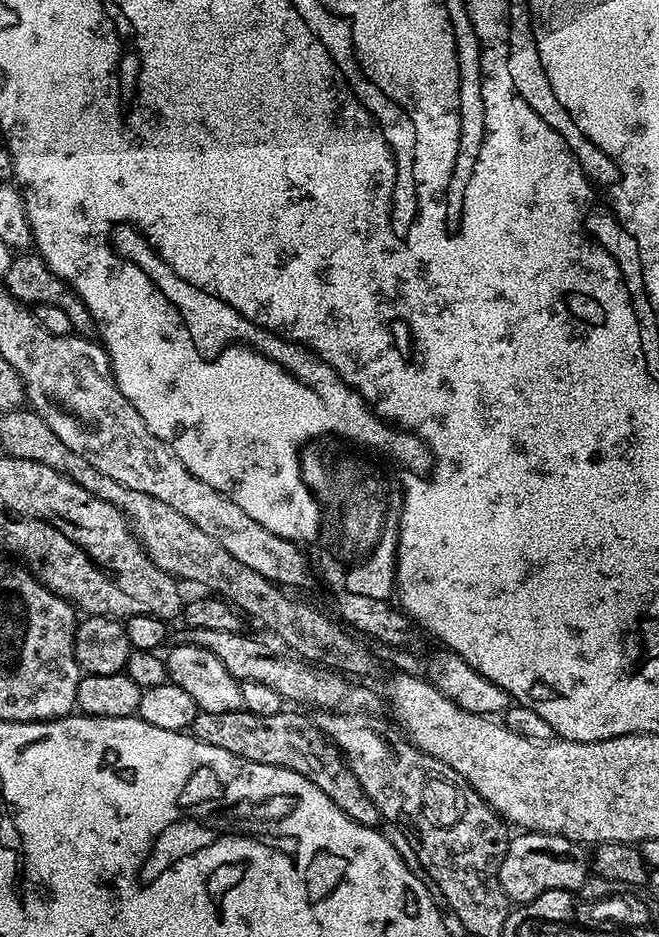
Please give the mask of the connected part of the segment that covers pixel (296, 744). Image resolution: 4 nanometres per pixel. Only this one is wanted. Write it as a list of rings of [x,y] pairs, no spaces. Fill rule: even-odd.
[[[281,710],[278,714],[254,714],[253,712],[227,712],[226,714],[210,714],[209,712],[197,711],[194,722],[190,729],[190,735],[198,742],[206,742],[206,746],[218,746],[218,750],[230,750],[230,754],[238,754],[238,758],[246,758],[250,762],[258,762],[266,766],[278,766],[279,768],[289,768],[294,770],[294,774],[302,774],[326,798],[330,798],[334,803],[347,814],[354,822],[358,822],[367,828],[376,828],[381,823],[382,817],[378,806],[362,790],[358,778],[350,770],[350,766],[345,762],[343,754],[334,746],[332,739],[316,725],[315,719],[311,715],[303,716],[303,711],[292,710],[288,712]]]

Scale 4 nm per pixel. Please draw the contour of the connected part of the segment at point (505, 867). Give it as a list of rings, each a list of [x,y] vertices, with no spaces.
[[[525,831],[516,835],[509,839],[500,867],[502,890],[513,905],[529,904],[534,898],[538,898],[538,894],[546,894],[546,890],[575,893],[587,882],[590,875],[590,856],[581,845],[545,832]]]

